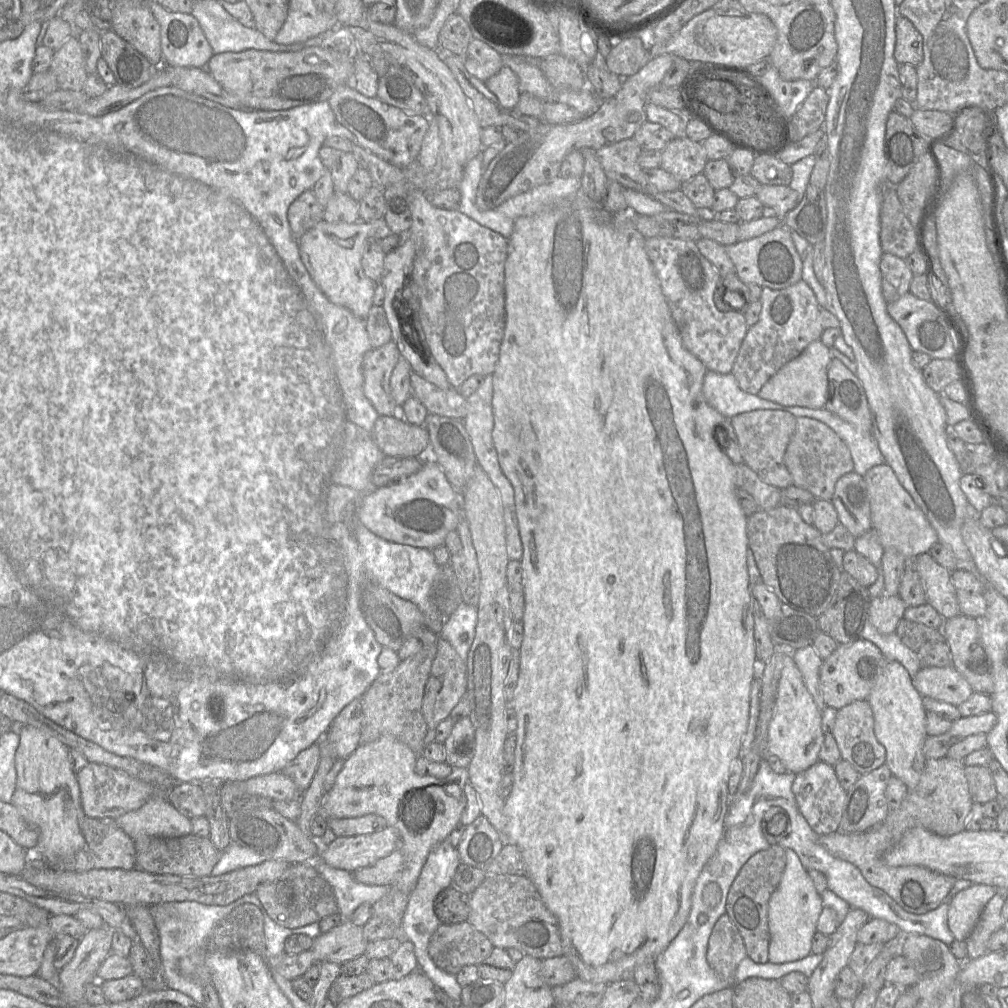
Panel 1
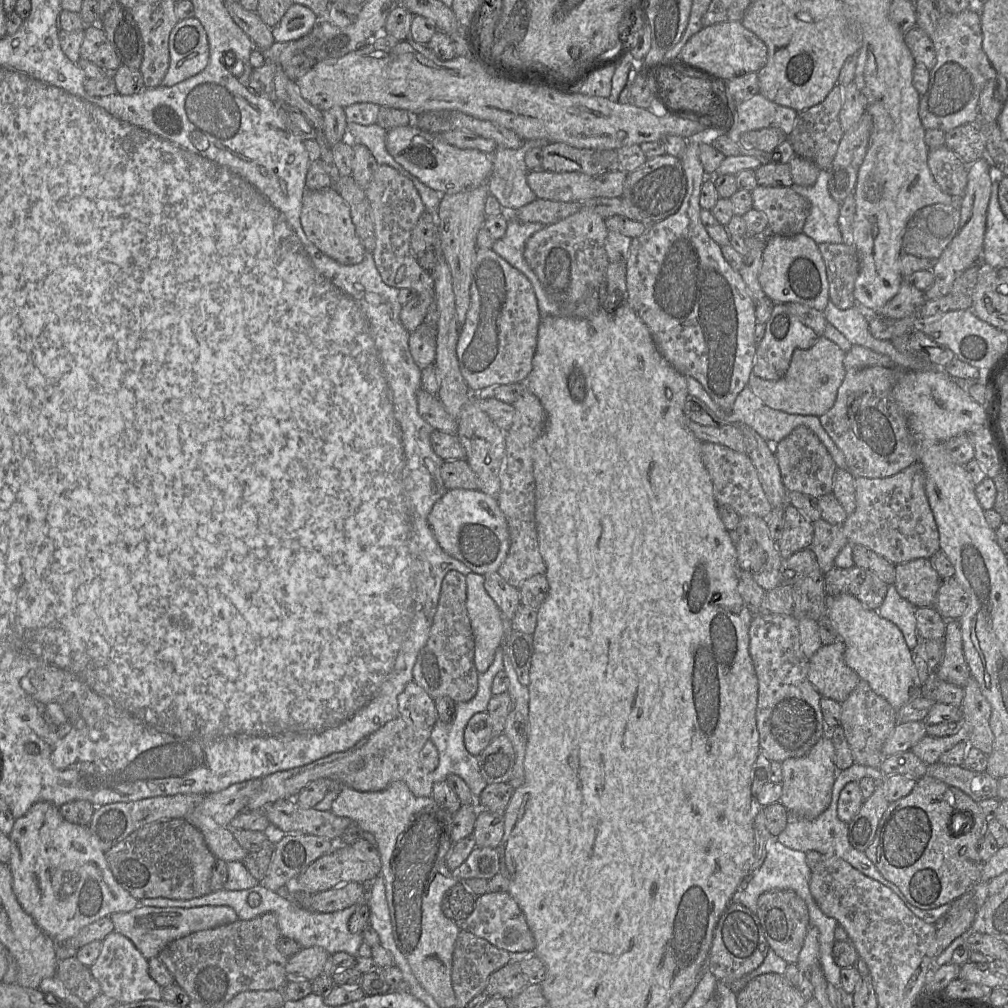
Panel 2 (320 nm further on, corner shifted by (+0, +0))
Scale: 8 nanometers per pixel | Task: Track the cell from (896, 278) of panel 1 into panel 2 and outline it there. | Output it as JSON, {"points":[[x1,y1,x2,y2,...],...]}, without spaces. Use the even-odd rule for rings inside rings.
{"points":[[903,278,898,293,875,313,892,319,902,319,918,313,919,318,919,311,924,303,924,292]]}

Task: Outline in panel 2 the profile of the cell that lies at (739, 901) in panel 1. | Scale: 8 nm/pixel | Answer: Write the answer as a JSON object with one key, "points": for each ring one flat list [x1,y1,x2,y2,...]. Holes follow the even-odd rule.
{"points":[[773,889,759,896,756,916,769,948,788,964,795,964,810,925,808,908,804,900,792,890]]}

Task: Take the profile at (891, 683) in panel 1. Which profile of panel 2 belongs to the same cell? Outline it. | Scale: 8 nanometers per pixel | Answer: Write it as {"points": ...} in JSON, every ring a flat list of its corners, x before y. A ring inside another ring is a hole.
{"points":[[850,594,828,597,826,615,830,618,839,639,845,644,844,661,871,689,883,697,897,711,917,695,922,685,918,683,911,650,901,630,892,622,879,616,877,611,865,608]]}

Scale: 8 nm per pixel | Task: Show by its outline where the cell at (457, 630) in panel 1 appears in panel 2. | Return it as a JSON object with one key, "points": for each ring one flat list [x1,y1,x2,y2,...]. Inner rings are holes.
{"points":[[499,647,496,650,494,661,488,670,484,673,479,672,478,690,476,695,467,702,455,704,455,714,452,721,443,722,442,720,438,719,432,728,432,733,430,736,430,739,436,746,439,754,439,764,433,771,433,782,436,783,446,781,448,775,456,774,466,782,474,798,476,799,480,797,482,791,488,784,480,772,478,757,469,753,465,747,464,731,473,715,487,710,489,701,493,696,491,692,493,680,497,673,503,670,504,655,507,655,506,652,504,651,503,653,503,648]]}

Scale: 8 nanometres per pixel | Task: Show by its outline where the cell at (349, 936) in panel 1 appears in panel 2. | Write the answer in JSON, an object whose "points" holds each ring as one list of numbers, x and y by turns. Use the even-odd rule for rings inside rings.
{"points":[[322,947,302,948,288,958,286,973,289,980,307,979,312,981,324,973,325,965,331,955]]}

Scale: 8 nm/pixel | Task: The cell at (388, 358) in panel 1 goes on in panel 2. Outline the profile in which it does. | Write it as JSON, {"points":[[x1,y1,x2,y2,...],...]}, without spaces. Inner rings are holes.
{"points":[[420,389,417,393,417,402,420,416,430,426,444,433,457,434,458,419,448,414,437,396]]}

